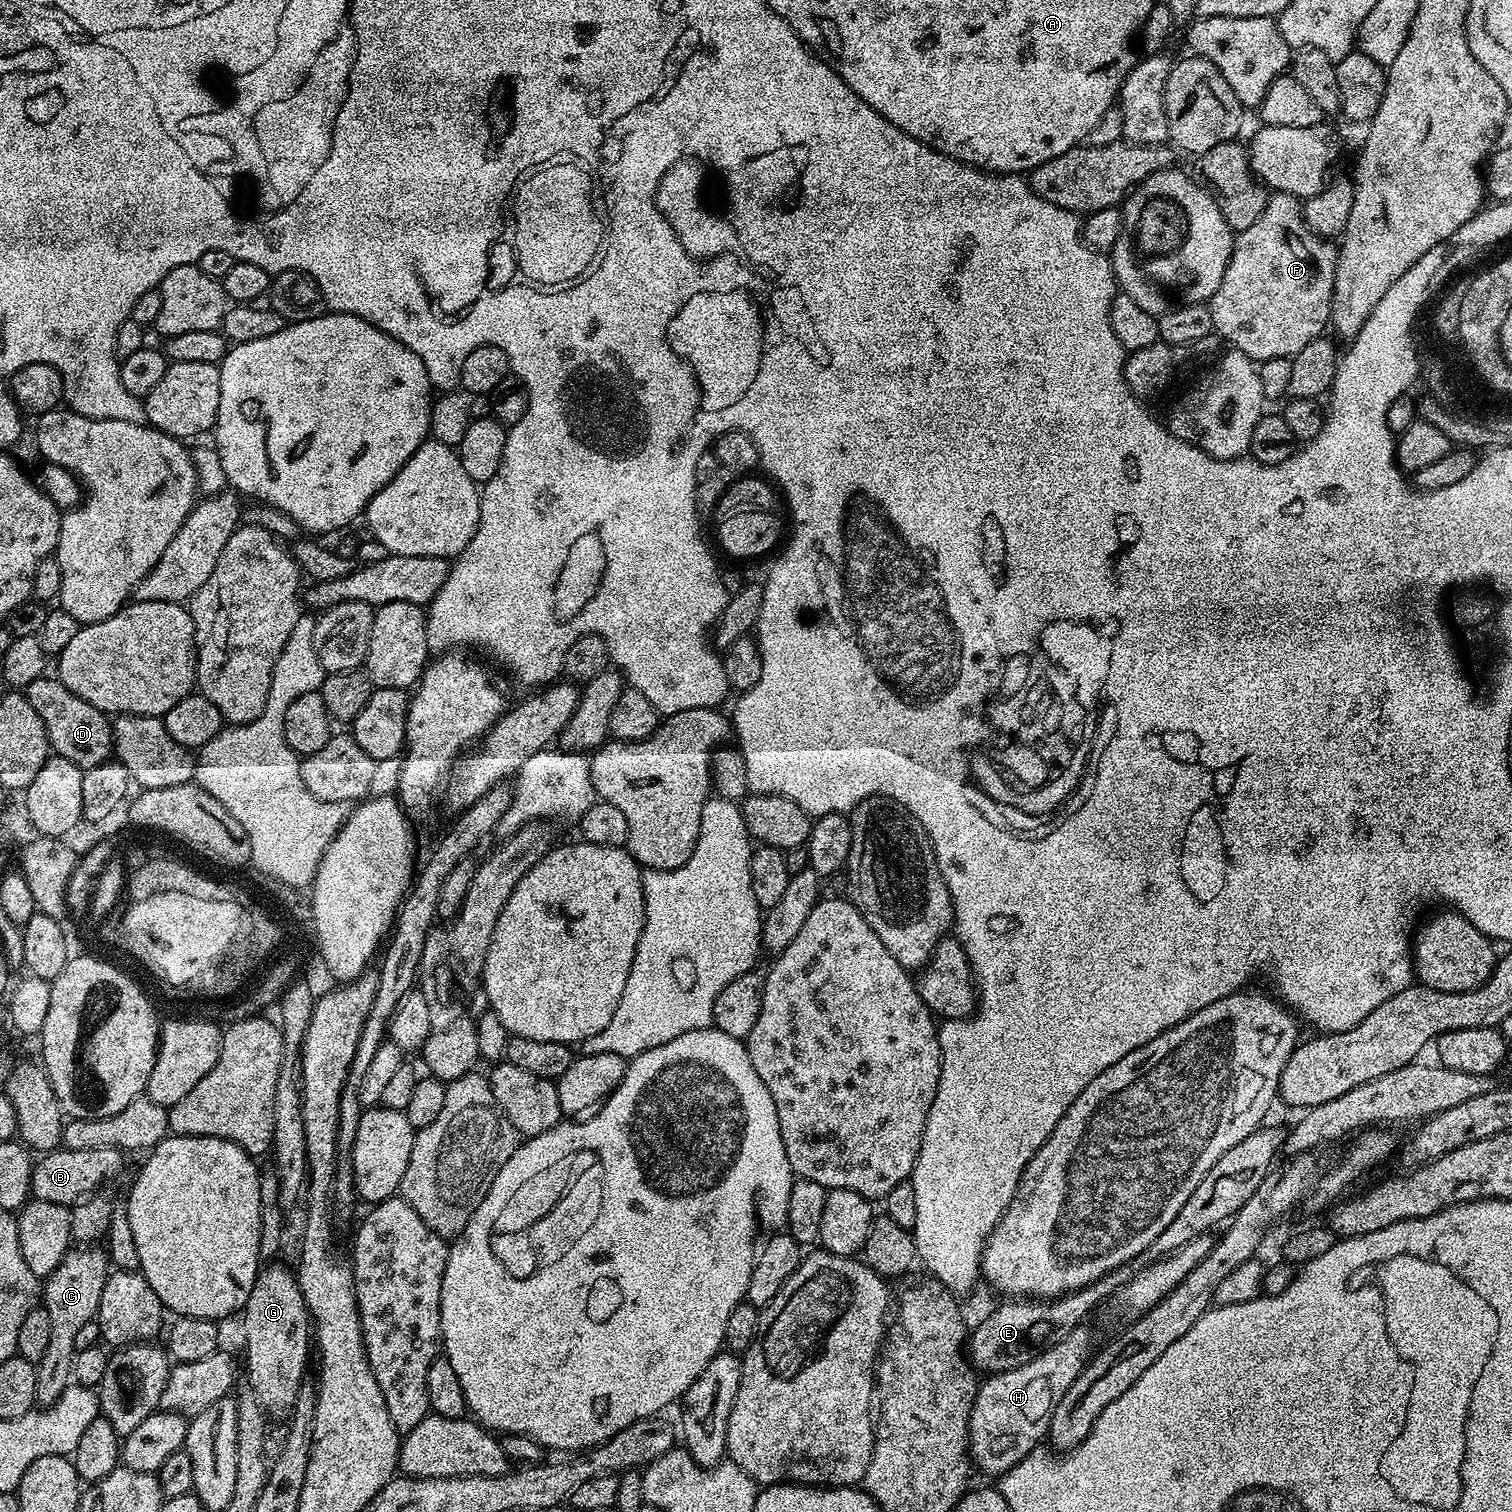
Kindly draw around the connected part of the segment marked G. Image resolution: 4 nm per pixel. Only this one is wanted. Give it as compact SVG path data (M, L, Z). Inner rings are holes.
M280 1262L261 1267L254 1290L246 1298L244 1316L244 1364L248 1367L248 1383L265 1413L280 1416L291 1413L296 1406L300 1383L308 1368L310 1344L310 1313L295 1271L283 1268Z

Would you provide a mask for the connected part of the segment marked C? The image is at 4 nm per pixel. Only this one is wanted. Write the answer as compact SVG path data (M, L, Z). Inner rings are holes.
M100 1246L73 1247L58 1262L58 1270L46 1277L42 1284L42 1307L50 1314L50 1343L46 1354L42 1354L36 1365L36 1402L40 1406L51 1406L73 1379L72 1359L77 1350L74 1341L86 1322L96 1319L96 1311L102 1302L102 1286L106 1286L110 1275L108 1253Z

